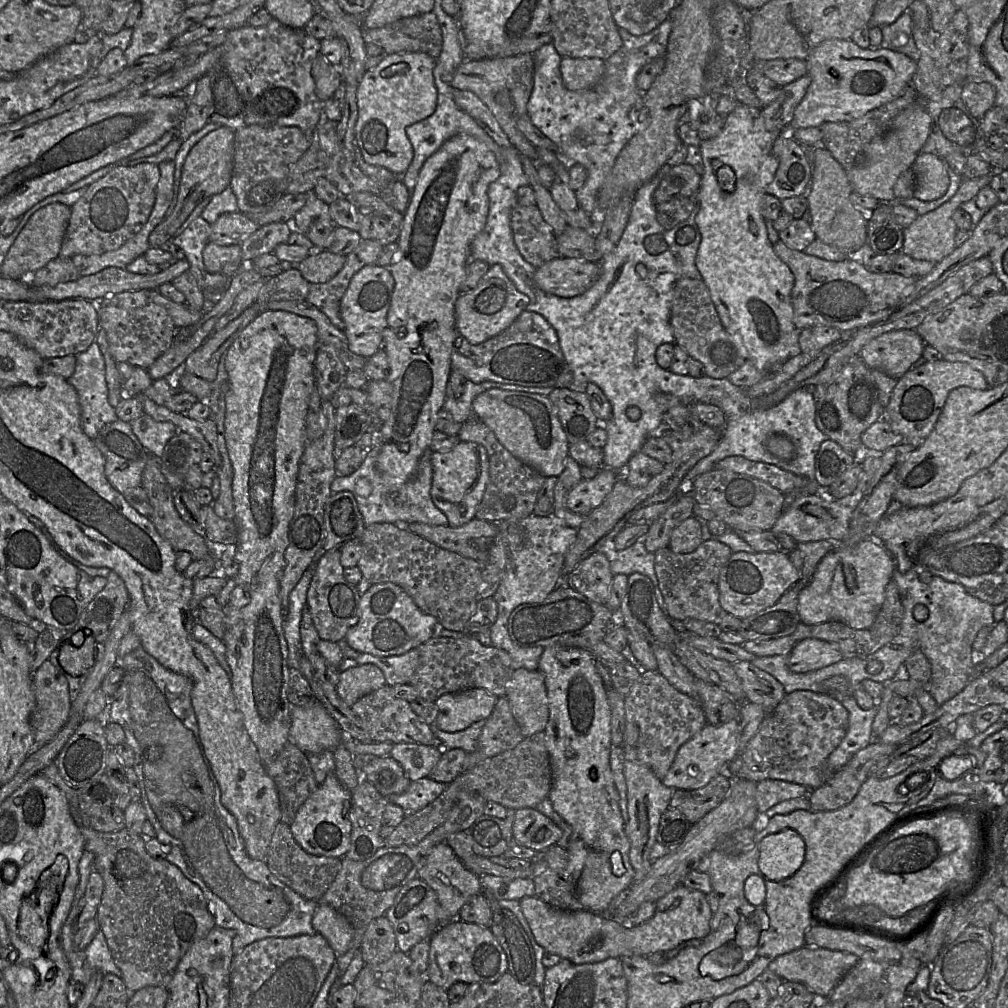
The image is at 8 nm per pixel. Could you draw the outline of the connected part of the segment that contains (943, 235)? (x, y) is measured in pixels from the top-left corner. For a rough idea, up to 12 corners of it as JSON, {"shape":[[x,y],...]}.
{"shape":[[997,170],[963,179],[955,195],[903,229],[902,252],[940,262],[955,248],[953,213]]}

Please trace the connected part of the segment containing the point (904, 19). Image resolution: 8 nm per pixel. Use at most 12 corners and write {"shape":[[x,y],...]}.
{"shape":[[905,11],[881,26],[880,48],[903,53],[917,62],[913,18]]}

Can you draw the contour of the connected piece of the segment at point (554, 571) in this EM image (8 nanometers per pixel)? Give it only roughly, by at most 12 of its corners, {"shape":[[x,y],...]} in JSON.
{"shape":[[554,514],[499,522],[485,564],[492,646],[513,670],[537,670],[545,648],[521,647],[508,619],[561,585],[578,529]]}

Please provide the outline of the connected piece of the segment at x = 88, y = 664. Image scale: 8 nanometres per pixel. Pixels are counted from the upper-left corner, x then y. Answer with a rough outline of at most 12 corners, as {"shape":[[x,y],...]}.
{"shape":[[91,633],[82,646],[65,643],[60,666],[72,676],[87,674],[95,665]]}

